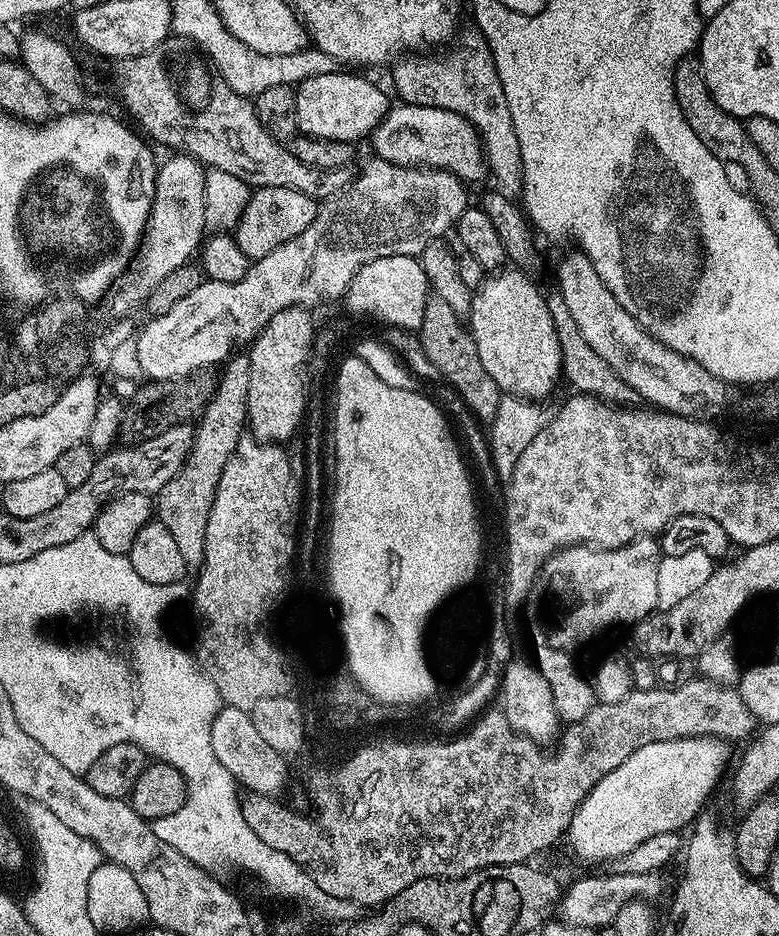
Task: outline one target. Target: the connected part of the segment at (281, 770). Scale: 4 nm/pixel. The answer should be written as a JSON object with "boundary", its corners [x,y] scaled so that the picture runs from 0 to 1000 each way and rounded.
{"boundary":[[[284,755],[270,780],[270,797],[275,799],[275,810],[280,810],[280,814],[285,814],[285,818],[295,823],[309,843],[320,842],[320,847],[345,853],[363,844],[365,837],[370,833],[366,809],[336,790],[336,784],[331,784],[322,764],[315,757]]]}

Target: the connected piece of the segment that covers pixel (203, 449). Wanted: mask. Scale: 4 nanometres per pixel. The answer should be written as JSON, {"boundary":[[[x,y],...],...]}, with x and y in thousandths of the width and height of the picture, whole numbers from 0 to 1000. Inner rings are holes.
{"boundary":[[[303,378],[286,390],[288,399],[281,399],[277,408],[277,420],[250,450],[246,464],[246,475],[241,482],[236,497],[228,502],[218,515],[208,519],[205,526],[198,530],[199,554],[218,566],[218,572],[234,591],[234,600],[237,608],[252,609],[261,604],[262,589],[264,588],[264,558],[270,558],[270,541],[275,541],[275,528],[280,524],[280,511],[285,511],[285,502],[298,484],[303,482],[306,472],[315,463],[318,452],[318,413],[321,412],[321,387],[317,379]]]}

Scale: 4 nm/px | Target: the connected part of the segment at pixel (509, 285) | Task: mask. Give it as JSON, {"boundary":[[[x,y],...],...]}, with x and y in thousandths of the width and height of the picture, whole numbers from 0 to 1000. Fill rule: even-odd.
{"boundary":[[[668,288],[652,290],[628,294],[610,309],[603,334],[608,370],[614,370],[614,382],[619,382],[624,400],[639,408],[643,420],[698,429],[721,406],[716,353],[711,353],[711,340],[706,340],[700,313],[688,309],[687,301],[678,296],[682,294]]]}

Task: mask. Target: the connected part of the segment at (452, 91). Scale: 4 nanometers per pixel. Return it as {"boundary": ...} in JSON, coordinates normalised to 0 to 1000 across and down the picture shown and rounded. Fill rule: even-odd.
{"boundary":[[[606,32],[597,36],[596,48],[587,53],[585,60],[575,60],[571,64],[544,63],[549,62],[519,62],[507,69],[503,90],[513,101],[512,106],[520,111],[587,120],[602,128],[616,144],[624,179],[629,192],[632,188],[637,196],[633,197],[635,204],[653,212],[666,210],[673,203],[670,160],[665,156],[665,143],[660,143],[660,126],[655,126],[655,118],[650,113],[650,100],[634,71],[632,54],[621,40],[615,33]]]}

